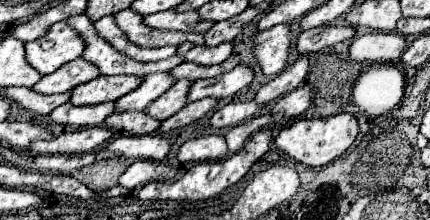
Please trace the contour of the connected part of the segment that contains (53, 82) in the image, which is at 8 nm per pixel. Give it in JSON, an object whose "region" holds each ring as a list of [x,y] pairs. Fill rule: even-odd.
{"region":[[[76,58],[72,62],[66,62],[64,66],[60,66],[56,72],[42,76],[40,82],[36,86],[32,86],[32,90],[36,90],[38,94],[62,94],[56,88],[74,88],[82,82],[90,82],[96,76],[100,76],[100,72],[96,70],[96,66],[92,66],[90,62]]]}

